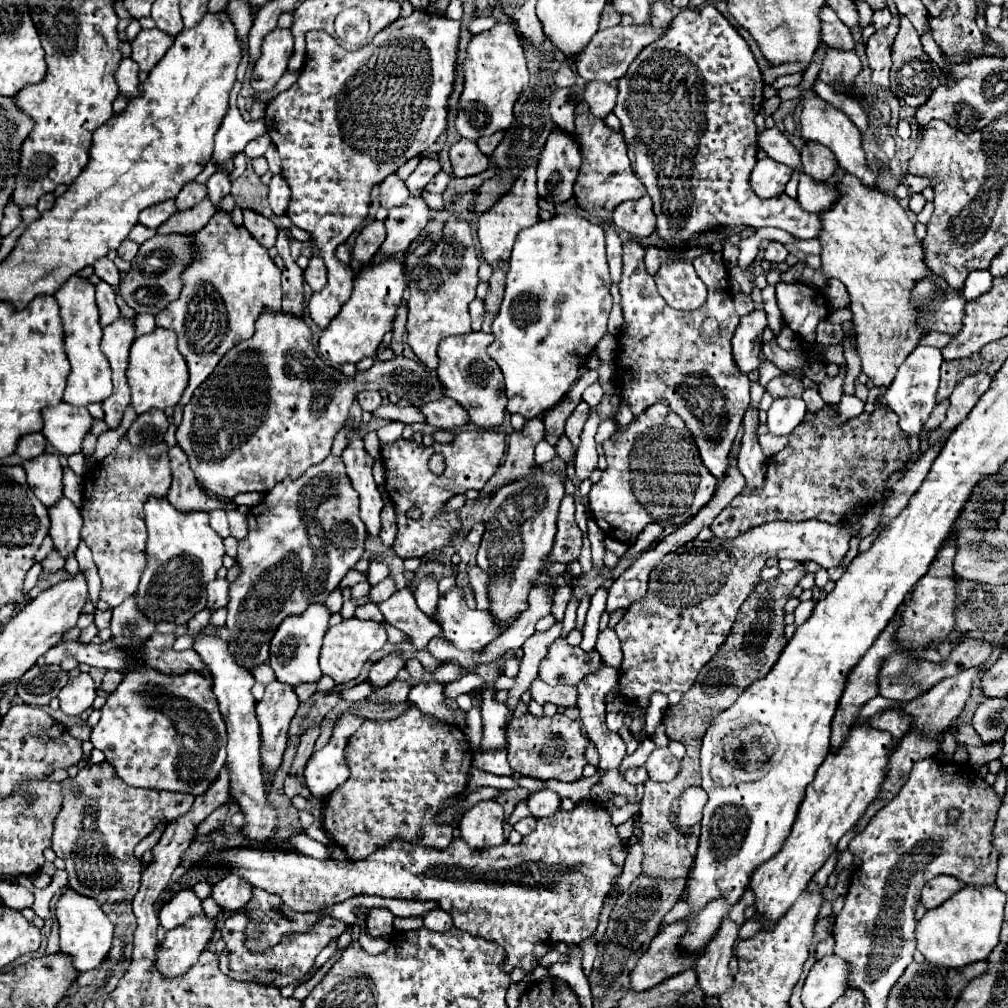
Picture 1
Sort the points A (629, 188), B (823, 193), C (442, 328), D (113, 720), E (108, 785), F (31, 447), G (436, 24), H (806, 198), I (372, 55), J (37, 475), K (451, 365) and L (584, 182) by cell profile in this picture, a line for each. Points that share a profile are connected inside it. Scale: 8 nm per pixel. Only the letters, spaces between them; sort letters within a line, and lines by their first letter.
A L
B H
C
D
E
F
G I
J
K

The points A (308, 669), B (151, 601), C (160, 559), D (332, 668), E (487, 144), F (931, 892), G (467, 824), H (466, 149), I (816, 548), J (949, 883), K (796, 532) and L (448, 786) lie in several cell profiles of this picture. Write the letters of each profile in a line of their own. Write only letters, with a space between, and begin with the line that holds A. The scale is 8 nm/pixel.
A
B C
D
E
F J
G
H
I K
L

